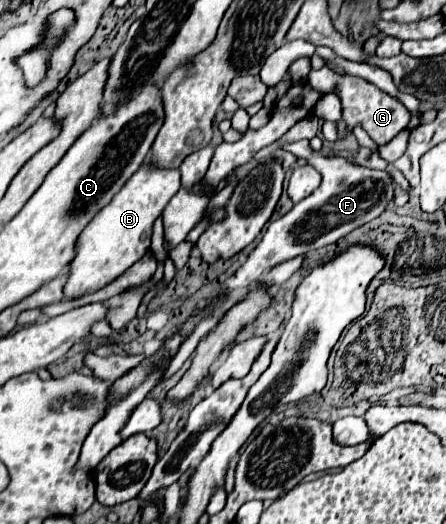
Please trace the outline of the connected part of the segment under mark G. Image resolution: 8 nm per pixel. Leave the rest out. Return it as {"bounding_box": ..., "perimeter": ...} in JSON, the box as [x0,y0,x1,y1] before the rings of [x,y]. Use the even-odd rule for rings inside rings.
{"bounding_box":[308,65,412,147],"perimeter":[[[328,65],[318,69],[318,71],[310,71],[308,75],[308,83],[312,89],[320,91],[320,93],[330,93],[330,91],[338,91],[340,99],[342,99],[342,119],[346,123],[346,133],[350,135],[354,131],[356,125],[360,125],[380,147],[386,145],[390,139],[394,139],[402,129],[408,127],[412,113],[402,105],[400,99],[388,95],[386,91],[378,89],[376,85],[372,85],[366,79],[354,77],[354,75],[342,75],[336,73],[334,69],[330,69]]]}

